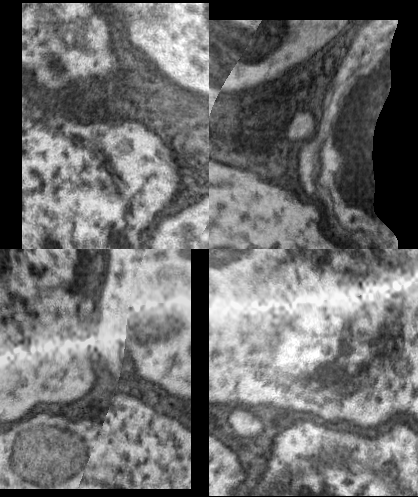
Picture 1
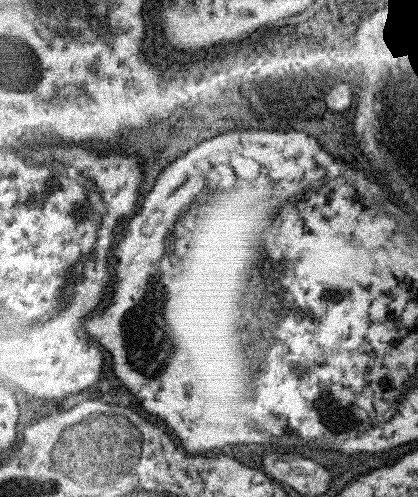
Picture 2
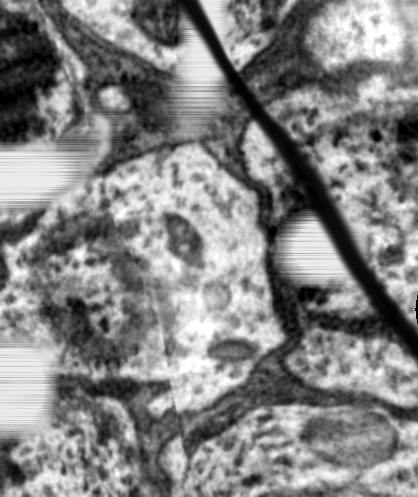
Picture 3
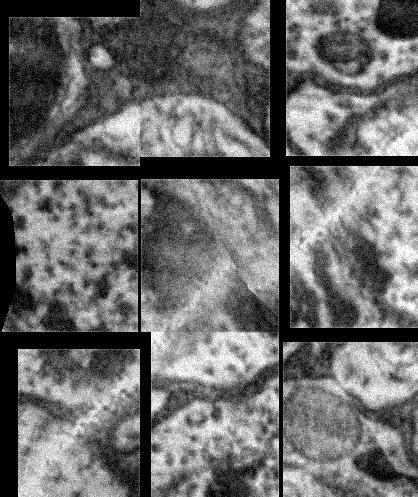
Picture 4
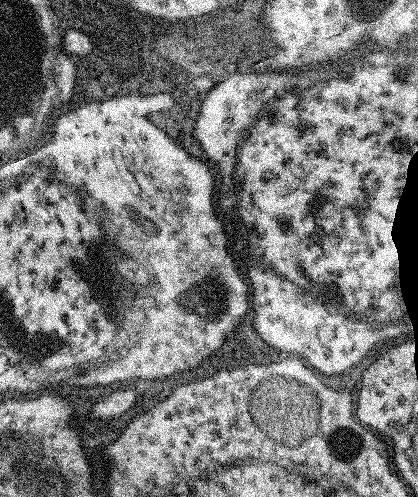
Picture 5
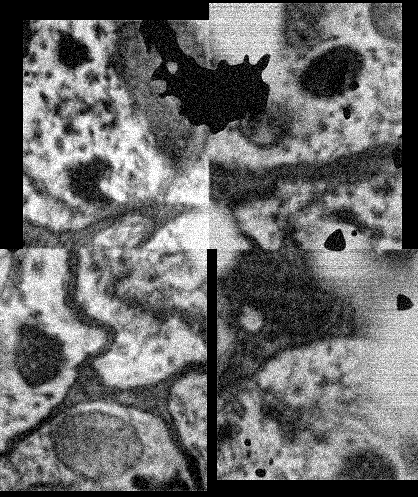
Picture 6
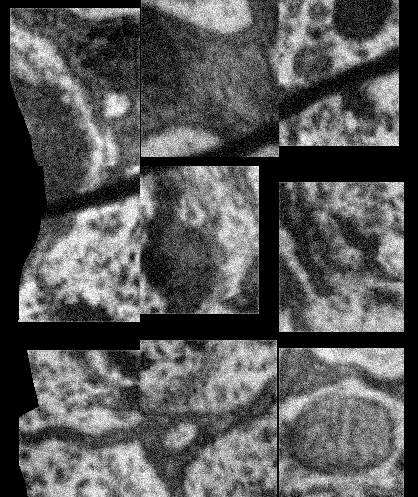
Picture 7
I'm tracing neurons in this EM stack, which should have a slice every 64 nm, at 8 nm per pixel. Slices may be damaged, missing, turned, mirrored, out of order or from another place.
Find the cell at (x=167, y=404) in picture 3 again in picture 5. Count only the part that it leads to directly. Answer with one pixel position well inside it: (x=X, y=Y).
(x=108, y=407)

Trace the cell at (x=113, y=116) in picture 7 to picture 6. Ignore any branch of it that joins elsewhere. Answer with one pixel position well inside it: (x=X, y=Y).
(x=251, y=321)

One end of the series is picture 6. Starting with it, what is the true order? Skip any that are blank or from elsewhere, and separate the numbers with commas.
6, 2, 4, 7, 5, 1, 3

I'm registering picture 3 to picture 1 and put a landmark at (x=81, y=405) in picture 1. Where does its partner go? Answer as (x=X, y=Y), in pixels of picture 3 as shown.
(x=309, y=386)

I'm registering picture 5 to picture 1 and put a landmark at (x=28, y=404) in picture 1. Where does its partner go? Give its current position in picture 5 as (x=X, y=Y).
(x=311, y=362)

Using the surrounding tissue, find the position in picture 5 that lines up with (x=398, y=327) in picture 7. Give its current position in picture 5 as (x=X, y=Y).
(x=337, y=323)

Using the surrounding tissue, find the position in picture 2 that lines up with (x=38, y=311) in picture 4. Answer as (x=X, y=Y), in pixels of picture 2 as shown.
(x=382, y=353)

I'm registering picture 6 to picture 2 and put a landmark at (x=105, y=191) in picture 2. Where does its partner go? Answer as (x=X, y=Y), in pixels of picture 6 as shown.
(x=259, y=213)

